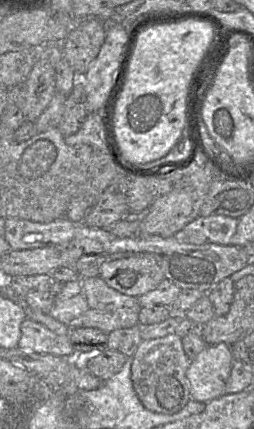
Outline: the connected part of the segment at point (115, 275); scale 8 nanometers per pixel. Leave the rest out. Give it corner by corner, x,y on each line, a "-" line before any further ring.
135,256
102,262
99,277
115,290
139,297
156,288
164,274
153,256

